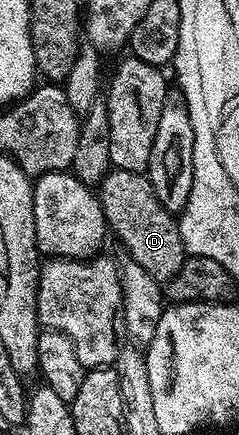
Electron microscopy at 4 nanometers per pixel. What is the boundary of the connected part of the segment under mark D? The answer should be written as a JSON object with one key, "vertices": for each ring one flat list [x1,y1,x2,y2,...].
{"vertices":[[112,168,99,183,97,193,110,233,119,237,130,261,141,264,141,268,145,268,145,272,149,272,149,276,156,278,160,284,166,284,173,276,177,276,181,264,189,255,181,240,176,215,170,214,161,200,157,200,153,184,146,173]]}

